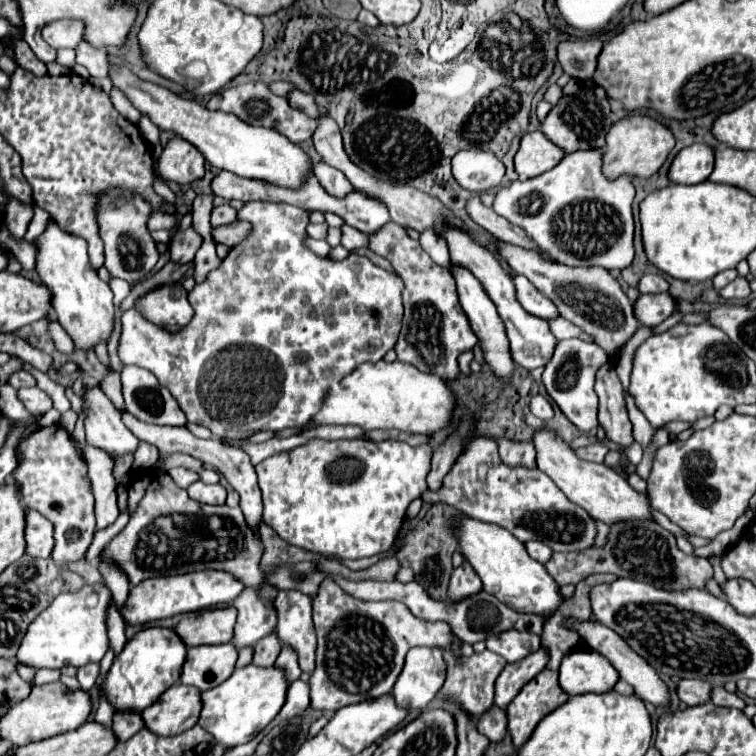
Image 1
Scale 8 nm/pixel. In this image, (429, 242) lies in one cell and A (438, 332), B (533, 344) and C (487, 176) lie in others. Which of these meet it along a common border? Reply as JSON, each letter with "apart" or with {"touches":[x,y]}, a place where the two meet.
{"A":{"touches":[430,256]},"B":{"touches":[446,245]},"C":"apart"}

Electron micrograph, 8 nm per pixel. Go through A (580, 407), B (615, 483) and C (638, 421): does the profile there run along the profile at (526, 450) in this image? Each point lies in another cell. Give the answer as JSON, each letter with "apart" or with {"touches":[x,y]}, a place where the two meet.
{"A":"apart","B":{"touches":[535,453]},"C":"apart"}

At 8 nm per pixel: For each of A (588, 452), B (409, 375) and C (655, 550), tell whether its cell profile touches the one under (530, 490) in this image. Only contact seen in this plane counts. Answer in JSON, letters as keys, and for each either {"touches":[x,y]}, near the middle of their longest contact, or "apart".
{"A":"apart","B":"apart","C":{"touches":[574,551]}}

